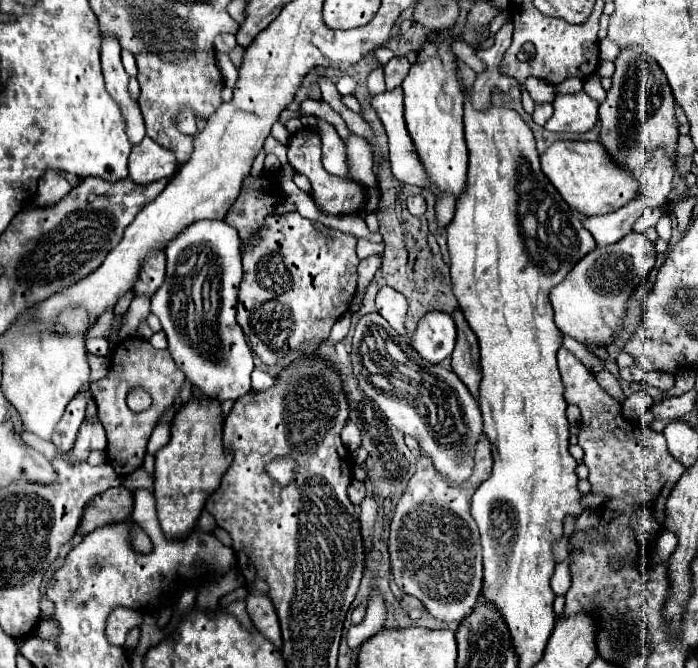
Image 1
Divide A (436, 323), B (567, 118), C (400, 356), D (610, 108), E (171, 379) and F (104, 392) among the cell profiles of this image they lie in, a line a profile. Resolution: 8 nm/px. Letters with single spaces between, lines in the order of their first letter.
A
B
C
D
E F

